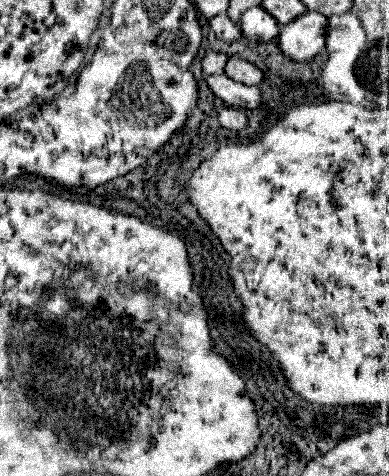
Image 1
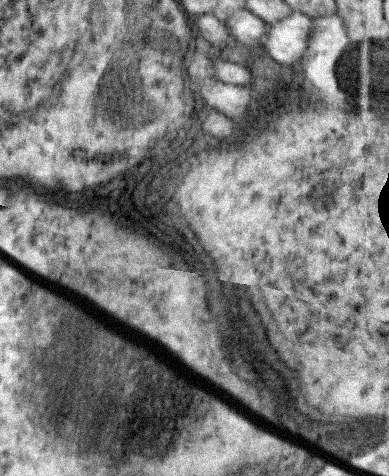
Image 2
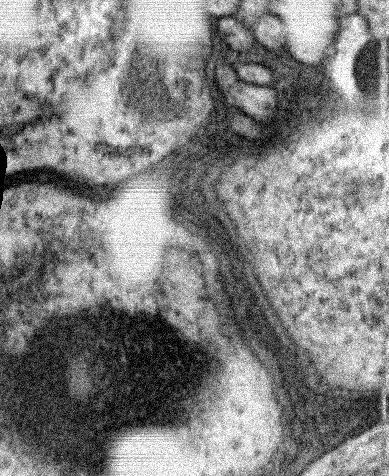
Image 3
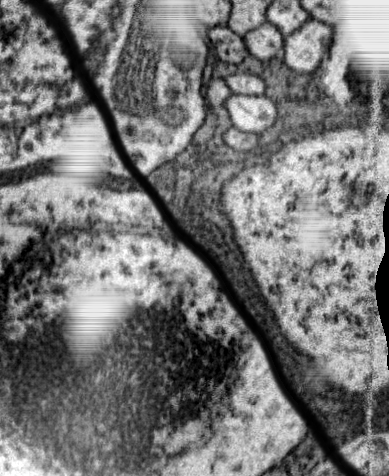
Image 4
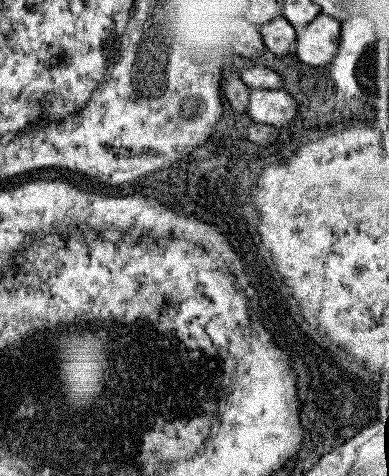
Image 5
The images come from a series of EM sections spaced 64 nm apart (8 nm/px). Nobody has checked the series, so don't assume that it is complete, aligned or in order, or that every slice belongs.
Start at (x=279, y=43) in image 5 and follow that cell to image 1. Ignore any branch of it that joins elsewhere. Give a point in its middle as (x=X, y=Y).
(x=257, y=25)

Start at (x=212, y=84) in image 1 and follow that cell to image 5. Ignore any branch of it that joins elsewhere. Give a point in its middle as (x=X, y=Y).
(x=278, y=108)

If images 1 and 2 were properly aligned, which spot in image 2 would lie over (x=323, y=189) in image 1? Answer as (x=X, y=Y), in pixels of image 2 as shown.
(x=303, y=192)

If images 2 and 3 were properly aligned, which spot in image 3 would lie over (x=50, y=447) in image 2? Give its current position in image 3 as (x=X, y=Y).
(x=27, y=453)

